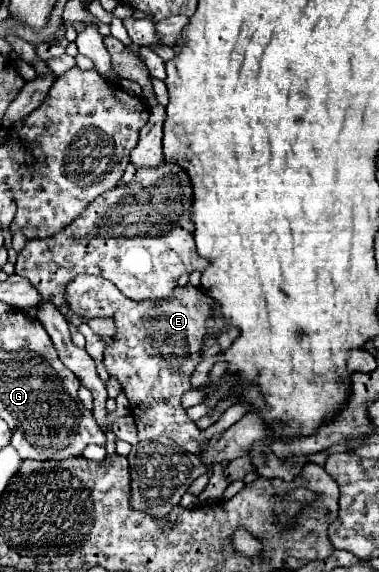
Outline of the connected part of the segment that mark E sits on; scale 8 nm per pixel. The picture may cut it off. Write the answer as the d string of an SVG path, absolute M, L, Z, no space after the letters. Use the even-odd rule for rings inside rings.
M192 283L176 287L170 299L158 303L134 303L126 299L116 311L114 321L118 333L104 351L104 367L122 385L130 401L130 411L136 419L138 439L170 437L190 453L206 449L202 433L194 421L188 419L180 397L190 389L190 375L200 363L200 349L206 339L206 319L210 317L210 297Z

